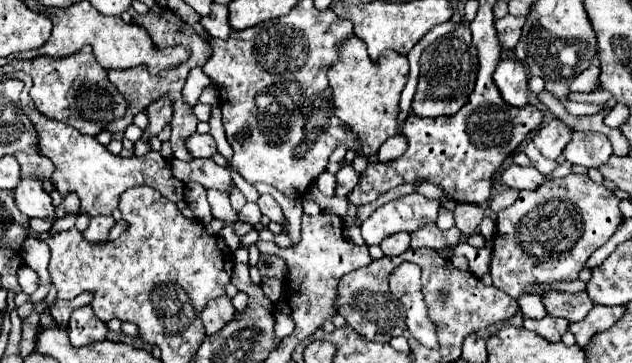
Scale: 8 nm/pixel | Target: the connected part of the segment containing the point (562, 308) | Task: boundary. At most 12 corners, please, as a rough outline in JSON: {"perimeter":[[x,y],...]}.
{"perimeter":[[551,291],[541,299],[551,317],[581,321],[593,309],[585,291]]}

